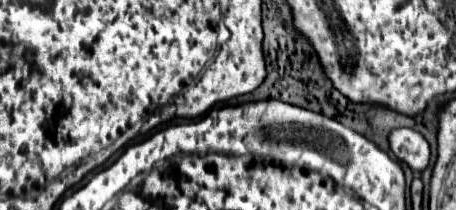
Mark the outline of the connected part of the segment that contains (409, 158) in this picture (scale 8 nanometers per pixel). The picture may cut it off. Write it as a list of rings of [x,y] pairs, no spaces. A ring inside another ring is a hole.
[[[393,128],[389,134],[389,144],[393,154],[409,164],[411,170],[421,172],[429,164],[429,144],[413,128]]]

